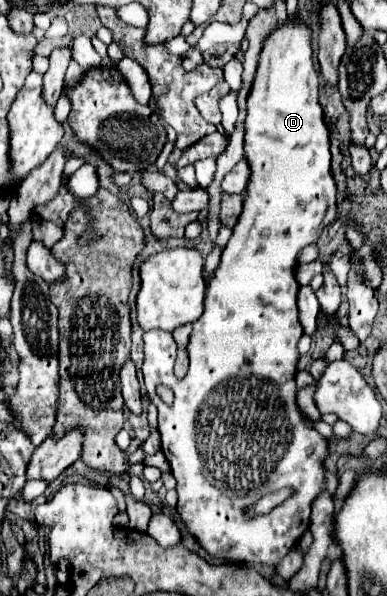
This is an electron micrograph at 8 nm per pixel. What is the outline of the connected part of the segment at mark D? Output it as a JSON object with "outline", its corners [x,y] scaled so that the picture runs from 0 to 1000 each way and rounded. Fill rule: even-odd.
{"outline":[[[770,34],[744,37],[718,44],[693,67],[682,70],[677,91],[672,91],[672,107],[667,107],[667,121],[651,141],[651,151],[641,158],[641,195],[636,195],[636,228],[630,228],[630,262],[636,272],[646,279],[646,302],[636,312],[636,329],[630,329],[630,349],[625,359],[615,366],[615,376],[599,383],[599,396],[574,423],[574,436],[568,446],[558,450],[543,480],[532,487],[532,500],[527,500],[527,523],[522,530],[501,540],[501,554],[486,567],[481,577],[481,591],[486,591],[486,604],[491,604],[491,617],[486,628],[460,638],[444,624],[450,607],[455,607],[455,591],[460,581],[444,567],[444,560],[434,557],[408,557],[408,554],[388,554],[372,560],[372,611],[367,611],[367,628],[372,628],[372,644],[382,654],[382,668],[388,674],[403,678],[408,685],[408,725],[419,732],[419,758],[429,762],[444,795],[460,809],[455,826],[460,826],[460,862],[475,876],[475,883],[486,886],[486,893],[512,906],[512,913],[553,936],[584,936],[605,946],[615,943],[667,943],[667,946],[693,946],[693,950],[718,950],[729,943],[729,936],[770,913],[770,906],[780,903],[780,896],[796,889],[801,883],[801,849],[806,839],[822,832],[822,826],[837,822],[837,768],[848,762],[848,748],[842,748],[842,735],[827,732],[801,711],[791,711],[775,698],[775,685],[765,678],[765,614],[770,614],[770,587],[765,577],[775,570],[780,547],[770,537],[770,517],[765,517],[765,500],[770,500],[770,487],[775,477],[765,470],[765,446],[770,446],[770,426],[786,413],[811,409],[822,403],[822,396],[832,393],[832,386],[842,379],[853,379],[868,369],[868,305],[853,285],[853,218],[837,205],[837,191],[832,181],[822,174],[822,124],[811,117],[806,107],[806,77],[801,77],[801,60],[806,54],[775,40]],[[424,644],[439,648],[450,654],[450,674],[434,681],[424,678],[408,664],[403,664],[403,648]],[[724,819],[760,819],[765,829],[739,839],[734,846],[713,849],[703,859],[672,866],[672,862],[641,862],[641,852],[656,849],[682,829],[724,822]]]}

